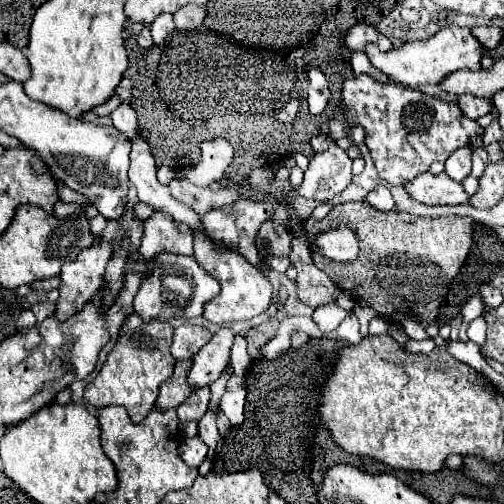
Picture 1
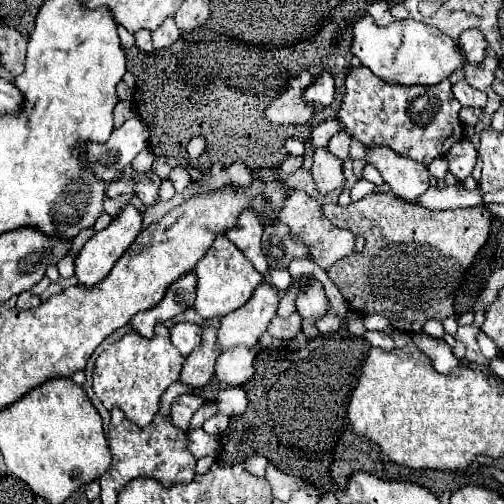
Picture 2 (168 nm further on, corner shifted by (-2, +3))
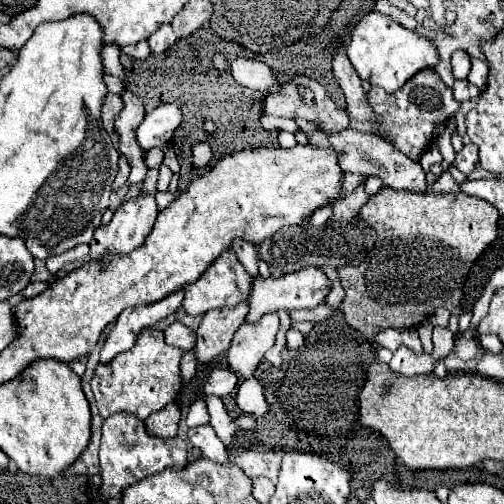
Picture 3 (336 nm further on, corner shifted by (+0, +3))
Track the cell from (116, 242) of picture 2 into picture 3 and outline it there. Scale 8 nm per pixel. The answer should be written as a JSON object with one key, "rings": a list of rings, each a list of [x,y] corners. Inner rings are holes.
{"rings":[[[150,168],[148,174],[146,174],[146,180],[144,180],[144,188],[142,188],[146,192],[146,196],[138,196],[138,198],[122,202],[118,206],[118,210],[114,212],[112,220],[106,226],[96,228],[96,232],[92,236],[92,242],[90,242],[90,262],[102,262],[110,254],[116,254],[116,256],[130,254],[134,248],[138,248],[146,240],[146,236],[152,232],[154,220],[158,216],[158,208],[156,208],[156,202],[154,202],[156,180],[158,180],[158,168]],[[102,242],[106,242],[106,246]]]}

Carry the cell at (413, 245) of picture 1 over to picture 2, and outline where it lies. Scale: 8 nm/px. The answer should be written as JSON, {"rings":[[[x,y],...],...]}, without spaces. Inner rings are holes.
{"rings":[[[372,192],[358,202],[348,206],[324,204],[326,218],[336,226],[356,226],[356,232],[366,238],[366,246],[360,254],[350,254],[342,262],[328,268],[330,280],[338,286],[340,294],[346,298],[354,312],[364,316],[382,314],[390,324],[406,334],[420,334],[426,320],[444,320],[454,314],[454,298],[460,288],[462,276],[472,264],[478,250],[486,244],[490,234],[492,214],[484,206],[458,208],[458,210],[428,210],[420,204],[410,204],[396,198],[392,192]]]}

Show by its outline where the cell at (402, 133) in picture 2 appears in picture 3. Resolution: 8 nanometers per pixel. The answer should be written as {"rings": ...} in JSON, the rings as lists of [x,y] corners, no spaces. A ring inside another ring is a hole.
{"rings":[[[434,70],[420,72],[394,94],[387,94],[378,86],[371,86],[370,92],[366,92],[366,98],[376,116],[374,126],[378,130],[378,136],[394,144],[394,148],[398,148],[412,160],[420,160],[420,156],[432,146],[436,126],[452,118],[460,108],[460,102],[452,96],[452,88],[448,88]]]}

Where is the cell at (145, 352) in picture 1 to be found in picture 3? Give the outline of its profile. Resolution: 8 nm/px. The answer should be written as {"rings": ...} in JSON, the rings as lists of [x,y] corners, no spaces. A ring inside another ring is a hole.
{"rings":[[[146,328],[132,350],[118,354],[112,362],[98,364],[90,380],[98,410],[104,418],[116,412],[136,414],[140,420],[146,420],[150,414],[162,410],[168,402],[176,398],[180,390],[180,358],[182,350],[168,346],[164,342],[164,332],[156,328]]]}

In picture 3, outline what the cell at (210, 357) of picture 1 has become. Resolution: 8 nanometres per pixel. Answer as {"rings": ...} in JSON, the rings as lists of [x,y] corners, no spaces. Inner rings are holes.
{"rings":[[[302,268],[292,274],[284,274],[280,278],[254,278],[252,292],[248,296],[250,302],[250,312],[246,316],[246,322],[256,324],[266,312],[278,312],[278,310],[304,310],[304,308],[314,308],[324,302],[328,294],[328,278],[320,272],[320,268]]]}

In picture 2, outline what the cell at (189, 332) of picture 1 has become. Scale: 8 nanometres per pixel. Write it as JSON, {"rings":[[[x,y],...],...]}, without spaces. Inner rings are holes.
{"rings":[[[178,322],[170,328],[170,340],[182,356],[188,356],[202,340],[202,328],[190,322]]]}

